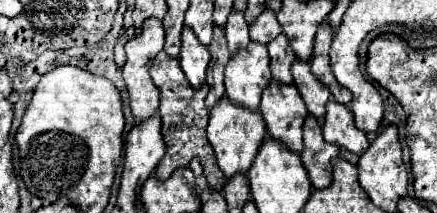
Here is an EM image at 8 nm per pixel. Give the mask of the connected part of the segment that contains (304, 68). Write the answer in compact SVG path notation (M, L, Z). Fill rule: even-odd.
M294 61L292 75L294 75L294 85L296 85L298 93L302 95L310 115L314 115L322 123L324 115L326 115L326 103L332 99L332 93L328 91L326 85L322 85L314 77L314 73L310 71L310 63Z

